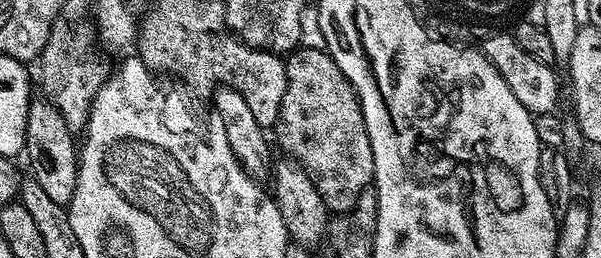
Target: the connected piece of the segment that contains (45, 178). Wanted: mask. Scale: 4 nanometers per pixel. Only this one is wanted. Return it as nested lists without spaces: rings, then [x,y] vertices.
[[[45,100],[31,101],[28,108],[28,124],[26,125],[26,149],[25,157],[30,157],[30,170],[33,181],[44,188],[44,192],[56,204],[69,207],[72,196],[76,192],[78,183],[78,164],[80,161],[80,150],[74,146],[75,131],[64,124],[64,116],[55,108],[54,103]]]

